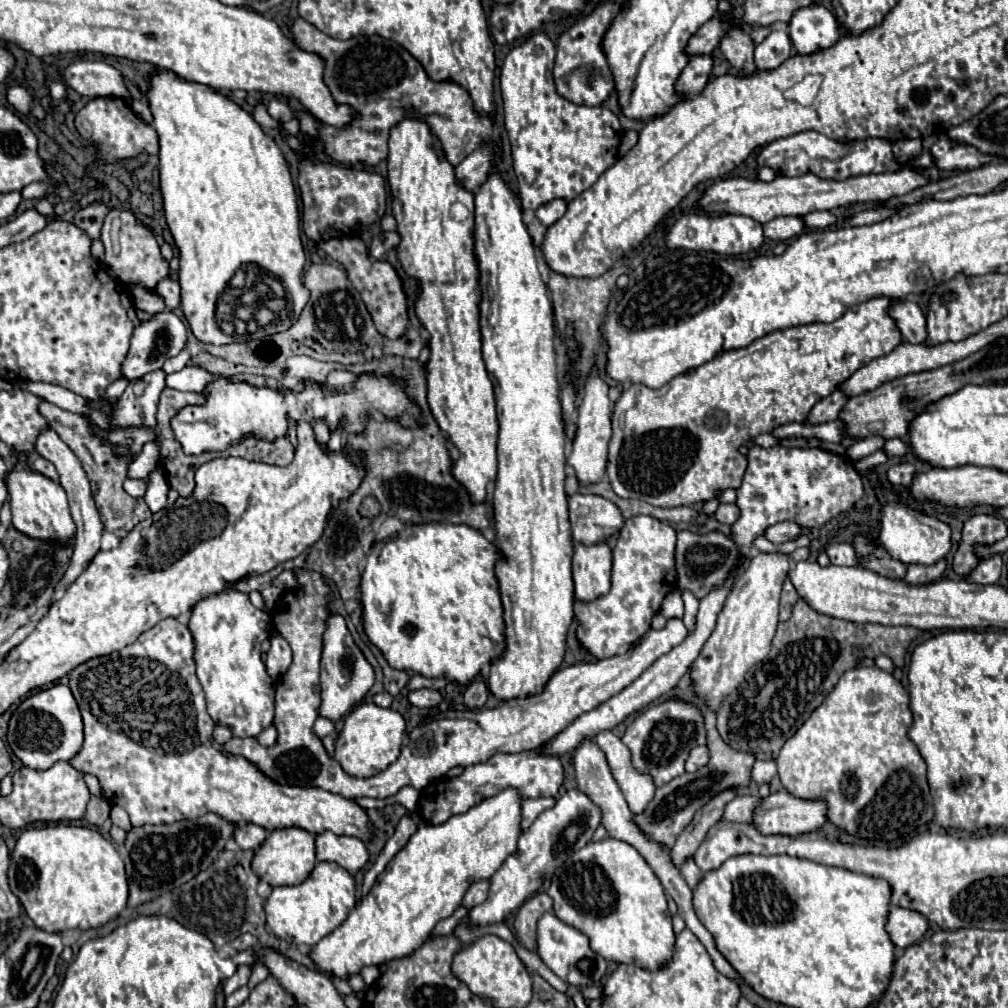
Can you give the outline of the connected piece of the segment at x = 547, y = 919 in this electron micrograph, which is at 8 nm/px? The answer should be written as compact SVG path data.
M546 912L538 920L536 942L538 942L536 952L544 960L544 964L556 976L560 976L562 980L566 980L568 984L574 984L574 986L592 986L592 984L600 984L602 982L602 978L606 974L606 968L608 968L608 962L590 948L588 938L580 930L564 924L552 912Z

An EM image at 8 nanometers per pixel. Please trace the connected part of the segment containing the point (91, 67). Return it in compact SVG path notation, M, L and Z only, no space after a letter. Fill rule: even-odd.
M102 60L72 62L64 70L66 86L86 98L116 96L122 98L122 72Z

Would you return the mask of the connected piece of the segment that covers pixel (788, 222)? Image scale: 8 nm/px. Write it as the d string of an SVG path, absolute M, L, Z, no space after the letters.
M784 216L784 218L774 218L764 224L764 236L776 242L790 240L794 236L800 236L804 232L806 224L804 218L800 216Z

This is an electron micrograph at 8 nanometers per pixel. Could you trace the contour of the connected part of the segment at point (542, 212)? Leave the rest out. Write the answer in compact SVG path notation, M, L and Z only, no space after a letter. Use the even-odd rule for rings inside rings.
M552 200L552 202L548 202L536 210L536 218L542 222L542 226L548 228L558 218L562 218L564 212L566 212L566 202L564 200Z

